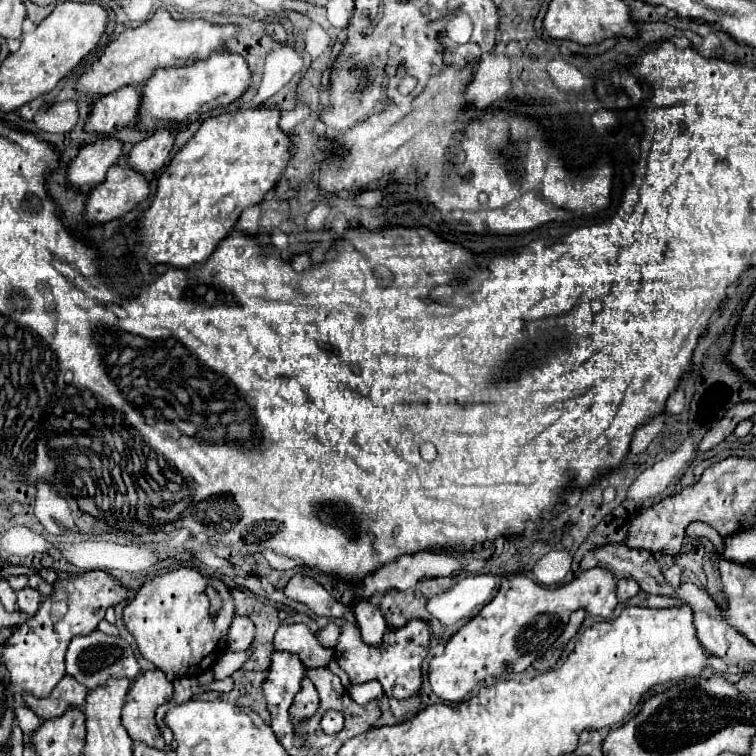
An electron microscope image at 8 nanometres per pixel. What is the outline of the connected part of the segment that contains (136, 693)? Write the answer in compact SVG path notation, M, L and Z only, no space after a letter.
M159 669L145 671L133 681L123 707L123 727L133 741L143 741L155 749L165 749L165 739L155 723L155 711L169 701L171 695L173 685Z

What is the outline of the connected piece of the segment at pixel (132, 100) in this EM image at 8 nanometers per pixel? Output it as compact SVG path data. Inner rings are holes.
M127 85L123 89L113 91L111 95L99 97L93 103L85 129L93 133L113 135L115 131L127 125L135 125L139 109L141 109L141 91L135 85Z

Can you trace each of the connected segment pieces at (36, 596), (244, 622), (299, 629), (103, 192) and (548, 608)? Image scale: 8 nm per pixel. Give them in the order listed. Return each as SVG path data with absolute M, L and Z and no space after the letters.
M25 587L17 593L17 605L21 611L25 611L27 615L35 615L39 605L41 605L41 593L37 589Z
M233 617L233 623L227 633L227 649L229 651L243 651L253 641L253 625L247 617Z
M305 623L281 625L275 633L275 649L295 653L307 667L327 667L333 661L333 649L323 647Z
M113 165L85 205L85 217L93 223L107 223L125 215L149 195L149 181L131 167Z
M601 567L583 571L571 583L557 589L541 587L523 575L503 579L495 599L451 637L443 657L435 657L429 663L429 683L433 693L439 699L461 703L477 683L485 681L485 677L503 677L511 671L525 671L555 643L573 611L585 609L587 615L611 617L617 607L615 585L617 581L613 575Z

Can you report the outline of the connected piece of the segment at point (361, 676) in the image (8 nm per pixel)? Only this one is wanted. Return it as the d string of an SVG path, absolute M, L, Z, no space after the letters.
M411 619L403 627L389 629L381 645L367 645L361 639L359 627L355 623L343 623L341 635L335 645L335 659L339 667L349 675L351 683L379 681L387 697L393 699L411 699L421 691L421 665L427 657L431 641L431 625L423 619Z

